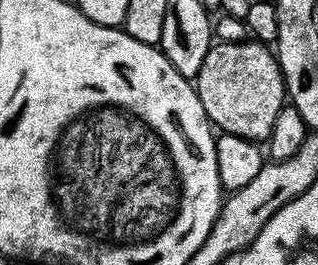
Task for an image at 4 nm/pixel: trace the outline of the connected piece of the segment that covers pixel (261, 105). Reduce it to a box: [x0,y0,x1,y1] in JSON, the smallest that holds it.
[194,39,288,143]

